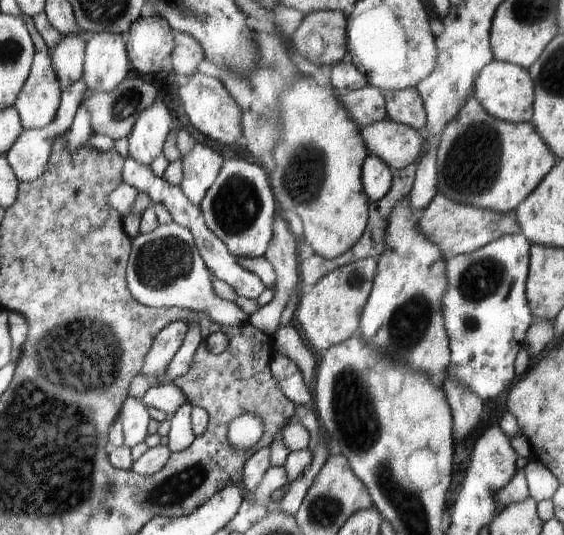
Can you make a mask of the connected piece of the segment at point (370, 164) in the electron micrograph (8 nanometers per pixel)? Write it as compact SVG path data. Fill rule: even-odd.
M369 154L362 167L362 182L369 201L377 201L387 195L392 186L392 169L375 154Z

